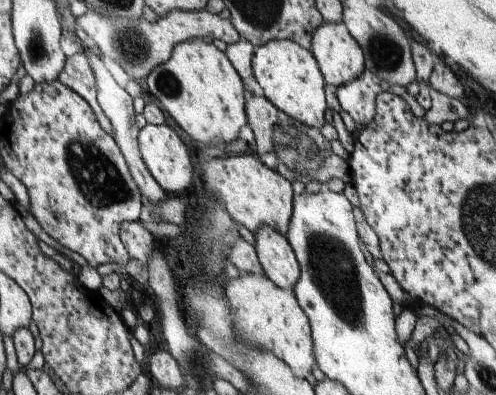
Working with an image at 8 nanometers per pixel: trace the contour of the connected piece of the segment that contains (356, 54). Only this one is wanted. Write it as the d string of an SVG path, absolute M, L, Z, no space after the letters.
M343 21L322 23L322 26L316 28L311 43L310 52L317 60L326 83L338 88L338 86L356 80L364 72L364 51L360 48L356 39L348 32L348 28L346 28Z

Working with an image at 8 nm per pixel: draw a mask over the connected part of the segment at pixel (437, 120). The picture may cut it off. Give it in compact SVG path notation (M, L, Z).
M428 82L428 92L431 96L431 107L426 111L423 118L428 124L436 126L444 122L456 122L456 120L471 120L472 116L468 108L458 98L452 98L446 94L440 94L434 90Z

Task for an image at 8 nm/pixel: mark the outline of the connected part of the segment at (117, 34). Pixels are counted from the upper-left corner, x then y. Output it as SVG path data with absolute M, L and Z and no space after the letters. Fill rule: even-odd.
M89 8L84 15L76 19L76 23L76 26L81 27L89 36L90 42L98 46L101 55L118 63L132 80L142 80L150 76L152 70L171 57L174 47L180 42L192 38L218 38L230 45L241 39L230 19L220 18L208 10L172 10L166 16L160 16L156 22L150 22L144 16L140 16L136 21L113 22L110 18L104 17L101 11Z

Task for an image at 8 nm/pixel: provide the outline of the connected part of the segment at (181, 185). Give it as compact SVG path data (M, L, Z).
M146 124L139 129L139 150L142 152L143 161L155 177L156 182L163 187L168 196L182 195L184 190L192 184L194 166L188 154L188 148L180 140L180 136L169 125Z

